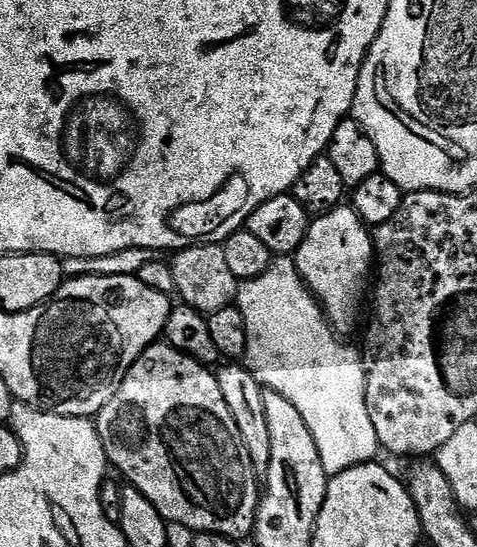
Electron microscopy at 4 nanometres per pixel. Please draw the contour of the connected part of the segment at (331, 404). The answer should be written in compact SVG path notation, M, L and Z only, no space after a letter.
M276 256L271 266L261 275L257 275L257 279L242 282L237 304L241 315L245 315L245 364L248 371L264 387L285 395L285 399L289 399L289 403L293 403L293 407L301 411L309 431L313 431L313 443L317 443L321 463L328 475L374 462L378 458L375 456L381 453L381 446L377 439L377 431L373 431L373 419L369 419L369 407L365 399L367 373L363 369L360 350L350 349L338 341L340 338L323 312L323 306L315 300L315 296L304 283L303 276L297 271L294 256Z

